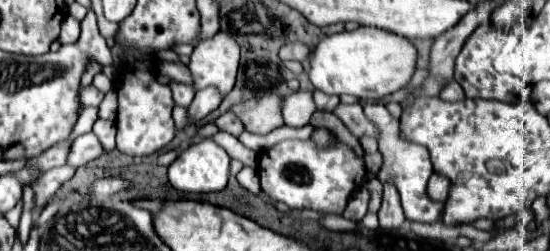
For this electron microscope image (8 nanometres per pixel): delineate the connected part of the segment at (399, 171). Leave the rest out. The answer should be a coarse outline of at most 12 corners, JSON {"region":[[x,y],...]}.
{"region":[[365,105],[381,131],[383,167],[409,221],[437,223],[445,203],[427,193],[431,159],[423,145],[399,139],[385,105]]}

